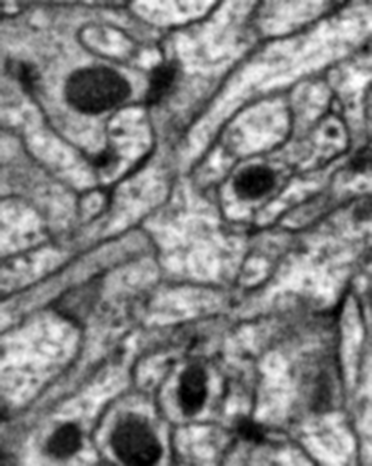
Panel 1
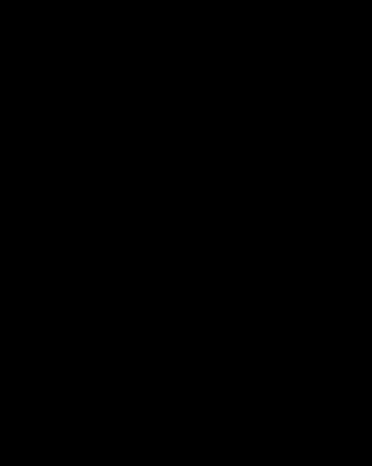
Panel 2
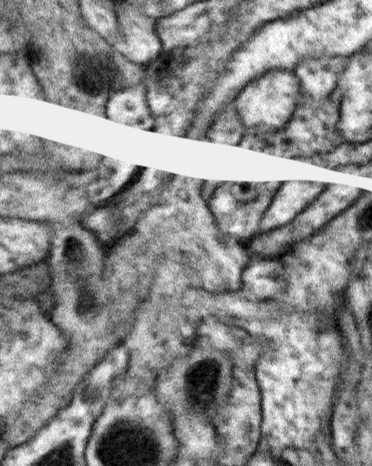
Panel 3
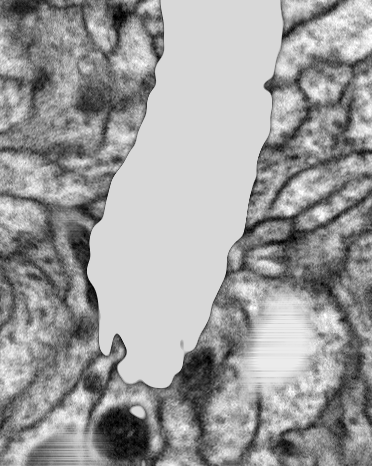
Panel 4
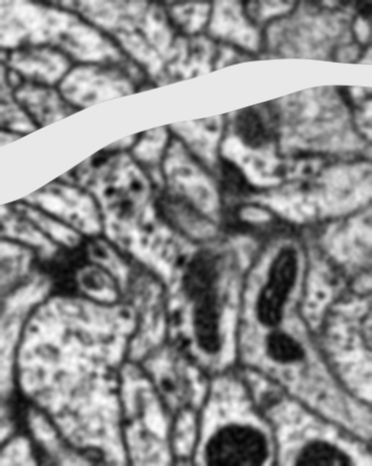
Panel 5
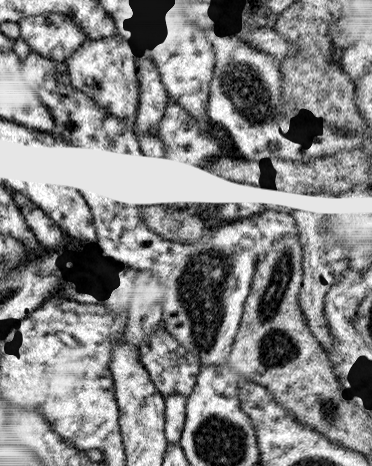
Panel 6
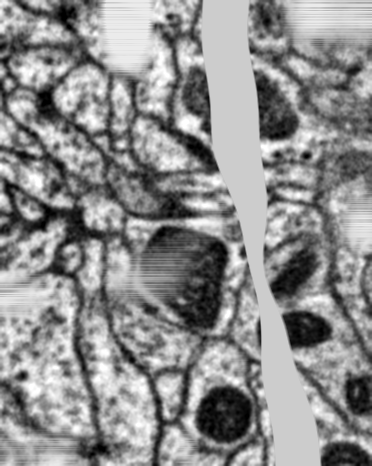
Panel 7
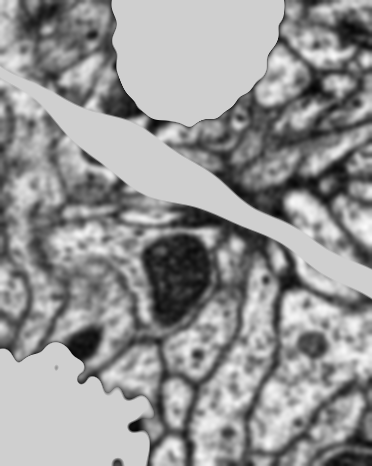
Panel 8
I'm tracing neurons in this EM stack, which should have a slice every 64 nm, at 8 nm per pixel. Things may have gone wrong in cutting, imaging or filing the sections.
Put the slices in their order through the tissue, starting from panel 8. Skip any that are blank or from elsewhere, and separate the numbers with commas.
8, 7, 6, 5, 4, 3, 1

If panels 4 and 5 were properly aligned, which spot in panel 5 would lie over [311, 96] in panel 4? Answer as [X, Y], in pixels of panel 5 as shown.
[55, 80]

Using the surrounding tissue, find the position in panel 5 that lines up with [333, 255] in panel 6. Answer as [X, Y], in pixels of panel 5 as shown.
[333, 274]

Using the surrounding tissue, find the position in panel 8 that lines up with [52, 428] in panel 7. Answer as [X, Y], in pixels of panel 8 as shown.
[281, 447]

